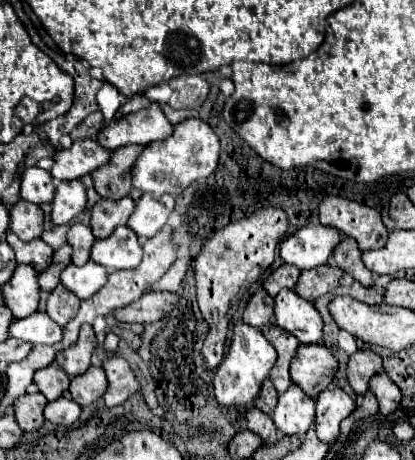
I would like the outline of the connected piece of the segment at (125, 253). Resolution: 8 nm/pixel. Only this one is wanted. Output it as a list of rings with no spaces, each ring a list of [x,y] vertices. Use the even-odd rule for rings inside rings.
[[[117,227],[107,239],[97,239],[91,249],[91,259],[103,265],[107,271],[135,269],[143,259],[143,249],[137,241],[137,233],[129,227]]]

